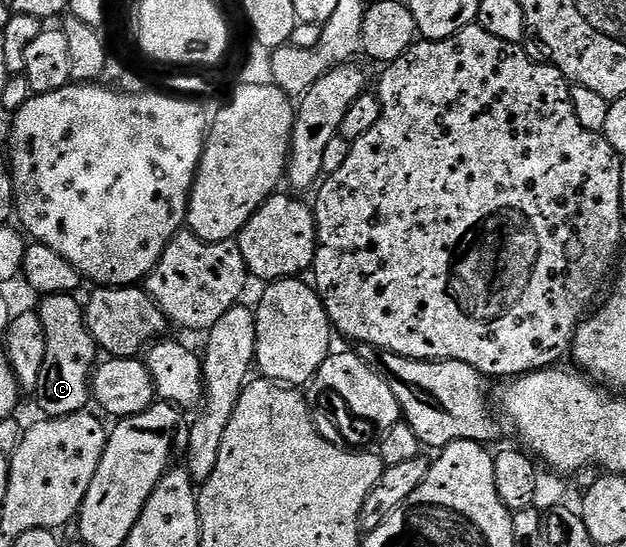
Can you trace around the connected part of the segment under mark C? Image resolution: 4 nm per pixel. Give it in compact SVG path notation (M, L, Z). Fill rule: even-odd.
M50 294L38 307L46 332L46 360L42 360L42 376L38 376L34 397L41 415L50 418L81 413L92 398L90 379L98 362L98 347L84 319L84 306L78 299L70 294Z

